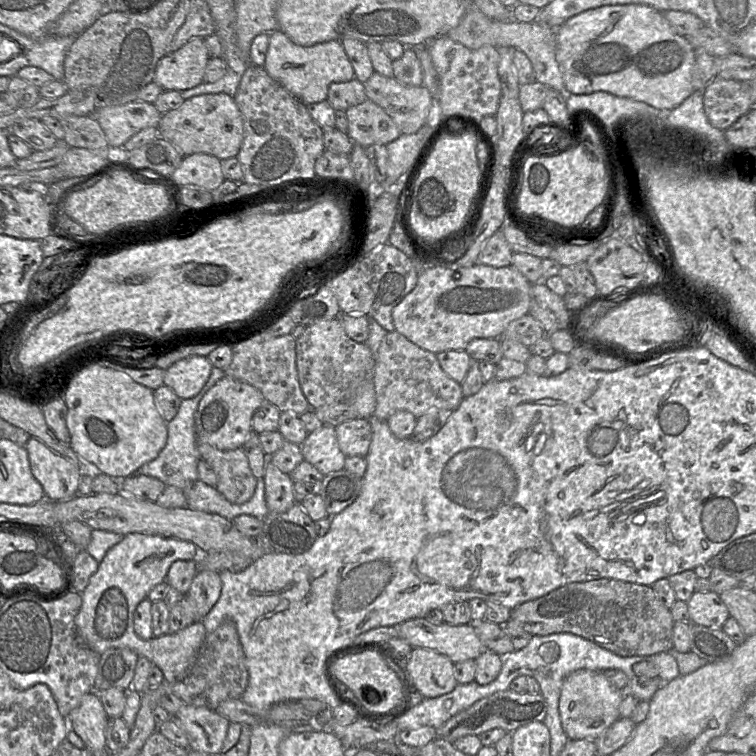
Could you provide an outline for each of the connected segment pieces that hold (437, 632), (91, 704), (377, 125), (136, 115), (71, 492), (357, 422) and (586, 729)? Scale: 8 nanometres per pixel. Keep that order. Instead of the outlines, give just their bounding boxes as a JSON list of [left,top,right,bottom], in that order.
[[396,618,485,663],[66,693,109,749],[345,99,402,147],[90,100,162,153],[25,437,81,500],[335,418,372,457],[559,669,623,740]]

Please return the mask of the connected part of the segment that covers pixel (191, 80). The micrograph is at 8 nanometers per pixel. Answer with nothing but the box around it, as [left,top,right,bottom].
[153,38,210,91]

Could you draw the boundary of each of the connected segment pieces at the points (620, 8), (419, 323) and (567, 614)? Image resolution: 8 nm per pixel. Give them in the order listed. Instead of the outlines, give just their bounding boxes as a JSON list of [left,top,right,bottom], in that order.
[[556,4,695,109],[393,264,531,354],[510,578,675,657]]

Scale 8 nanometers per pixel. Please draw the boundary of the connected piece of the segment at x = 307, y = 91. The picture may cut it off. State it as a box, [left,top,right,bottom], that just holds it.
[264,30,355,105]

